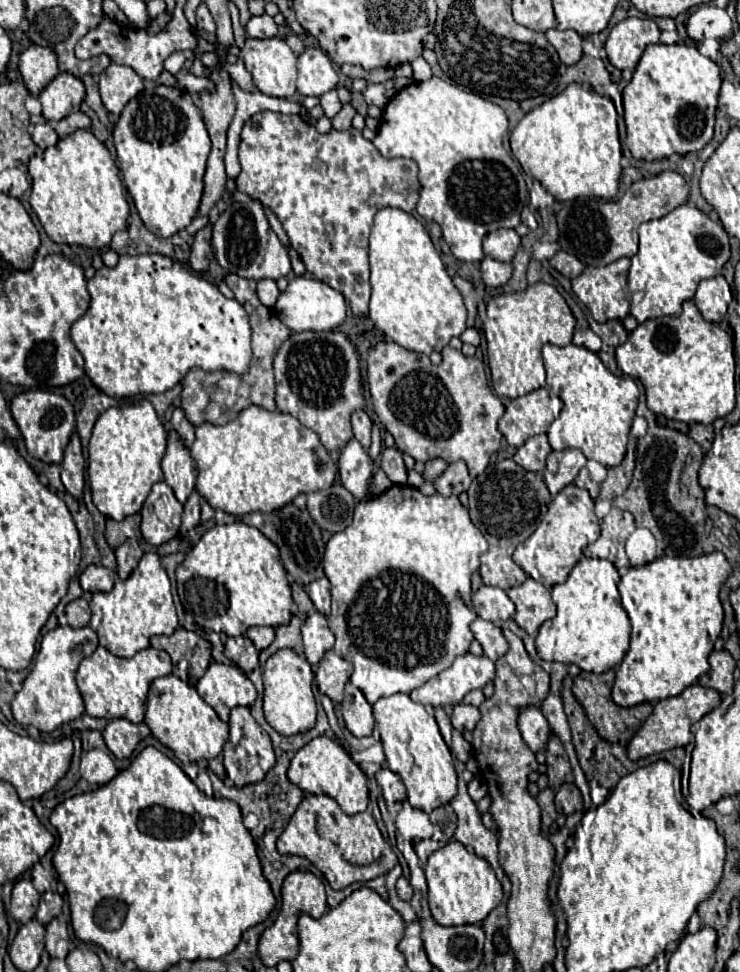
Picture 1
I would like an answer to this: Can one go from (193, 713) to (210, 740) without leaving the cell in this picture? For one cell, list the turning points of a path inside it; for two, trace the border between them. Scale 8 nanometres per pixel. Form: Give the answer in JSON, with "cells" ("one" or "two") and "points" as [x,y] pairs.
{"cells":"one","points":[[206,724]]}

